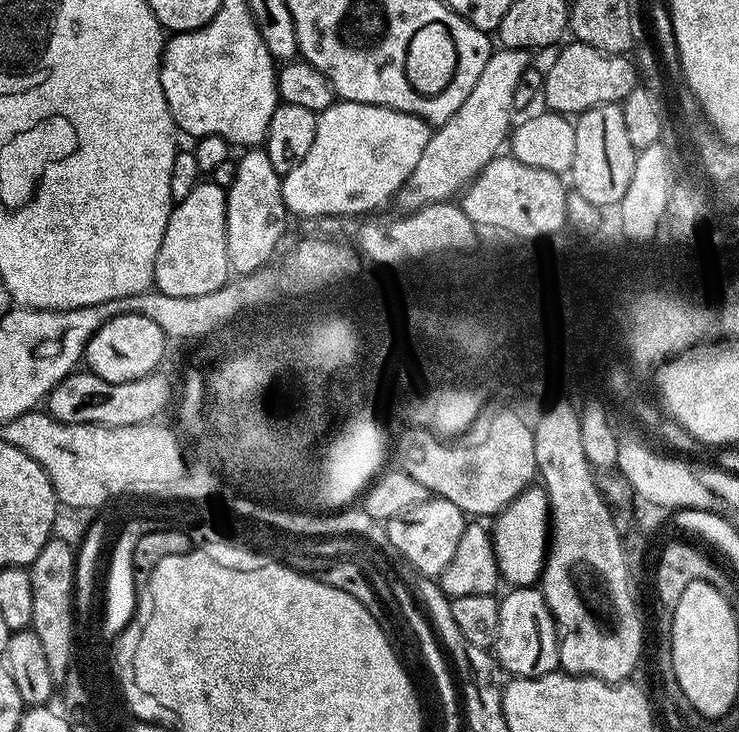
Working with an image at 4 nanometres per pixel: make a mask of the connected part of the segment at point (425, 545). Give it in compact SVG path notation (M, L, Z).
M432 496L386 521L391 551L396 551L399 559L416 569L421 577L439 578L450 558L454 558L454 549L458 547L458 538L462 538L465 523L466 513L454 506L454 502Z

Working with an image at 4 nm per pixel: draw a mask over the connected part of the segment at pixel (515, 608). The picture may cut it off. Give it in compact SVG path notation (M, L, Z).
M512 586L505 596L499 597L498 634L494 645L494 655L501 669L509 677L538 678L560 668L560 635L556 632L556 619L552 617L550 606L544 593L536 586Z

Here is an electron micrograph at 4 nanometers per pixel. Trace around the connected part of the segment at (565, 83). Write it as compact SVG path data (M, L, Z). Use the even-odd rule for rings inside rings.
M579 42L565 43L560 50L561 52L553 58L552 65L544 72L542 100L548 103L545 105L549 112L579 114L599 104L620 104L638 86L638 80L636 80L637 65L627 55L606 54L602 50L594 50L594 46L586 46Z

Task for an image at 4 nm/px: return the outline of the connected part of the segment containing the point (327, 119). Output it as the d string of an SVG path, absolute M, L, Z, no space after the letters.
M340 100L319 113L316 117L314 143L310 146L306 158L294 166L294 170L283 173L280 185L282 198L289 213L296 216L347 216L360 218L365 214L375 213L388 199L399 193L401 186L414 174L414 166L418 166L418 158L422 158L422 150L426 150L426 142L432 136L433 129L427 120L420 116L411 116L386 106L363 104Z

